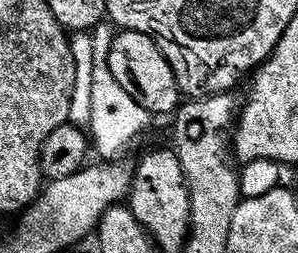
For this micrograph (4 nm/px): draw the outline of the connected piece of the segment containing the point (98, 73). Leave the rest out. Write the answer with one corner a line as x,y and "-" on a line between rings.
100,21
95,24
90,32
91,44
93,45
93,73
91,74
91,121
89,124
89,137
93,142
95,151
100,160
115,161
119,155
143,130
147,127
149,113
129,93
125,93
122,85
113,78
113,72
109,70
109,45
113,45
113,37
116,28
110,22

